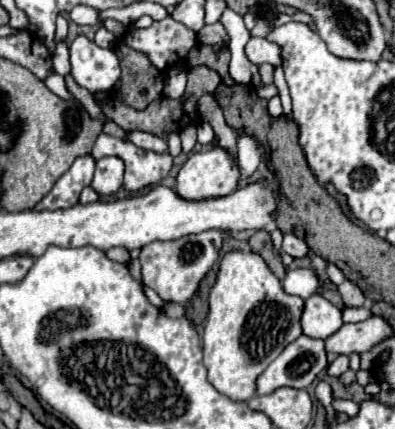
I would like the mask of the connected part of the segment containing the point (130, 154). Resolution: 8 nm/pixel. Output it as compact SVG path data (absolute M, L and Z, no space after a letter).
M120 141L120 149L116 151L116 155L126 163L124 187L128 191L140 191L148 185L160 183L160 179L166 177L172 167L170 153L144 151L134 143Z

